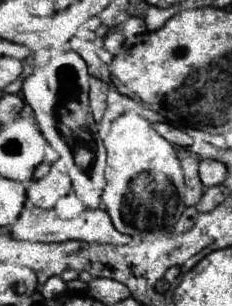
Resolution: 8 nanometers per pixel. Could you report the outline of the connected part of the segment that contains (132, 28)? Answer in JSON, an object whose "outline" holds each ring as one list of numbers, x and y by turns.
{"outline":[[128,17,128,19,122,23,122,33,124,33,126,37,136,35,136,33,144,33,144,31,146,31,146,23,144,23,144,19,140,19,140,17]]}

